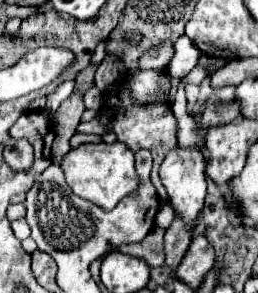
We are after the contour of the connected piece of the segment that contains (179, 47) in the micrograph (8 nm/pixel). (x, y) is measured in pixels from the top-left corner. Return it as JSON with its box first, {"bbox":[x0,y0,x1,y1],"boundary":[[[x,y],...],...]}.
{"bbox":[168,34,200,80],"boundary":[[[183,34],[174,45],[175,54],[168,65],[168,74],[182,80],[196,66],[200,50]]]}

